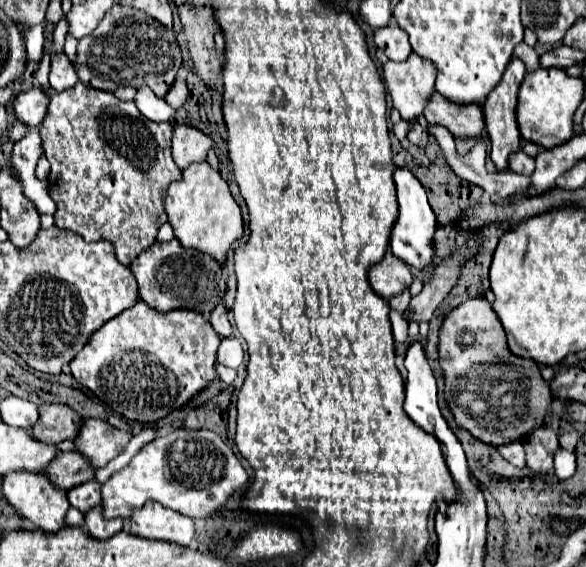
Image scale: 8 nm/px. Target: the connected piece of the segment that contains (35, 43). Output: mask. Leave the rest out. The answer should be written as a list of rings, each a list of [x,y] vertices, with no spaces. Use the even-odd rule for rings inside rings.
[[[37,25],[37,27],[31,27],[31,31],[27,33],[27,41],[25,41],[25,47],[27,47],[27,57],[35,63],[41,61],[43,57],[43,47],[45,47],[45,37],[43,37],[43,25]]]

